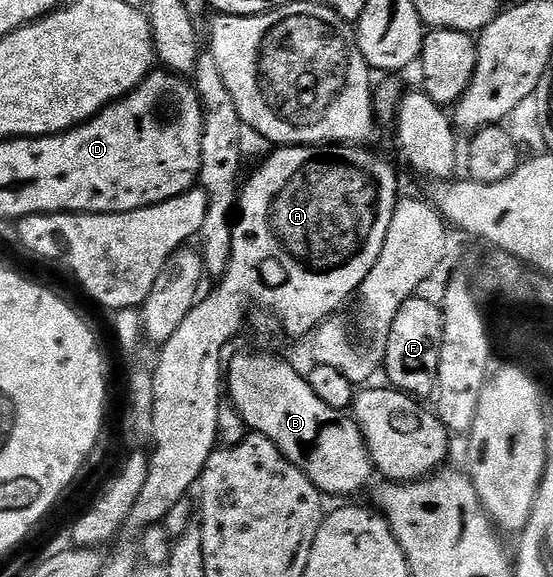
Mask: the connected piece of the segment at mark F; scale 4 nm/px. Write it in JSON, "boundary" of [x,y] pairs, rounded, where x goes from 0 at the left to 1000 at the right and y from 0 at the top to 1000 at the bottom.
{"boundary":[[[752,511],[725,525],[718,553],[703,574],[693,617],[693,640],[709,669],[752,692],[785,690],[794,666],[797,594],[801,593],[801,537],[767,511]]]}

